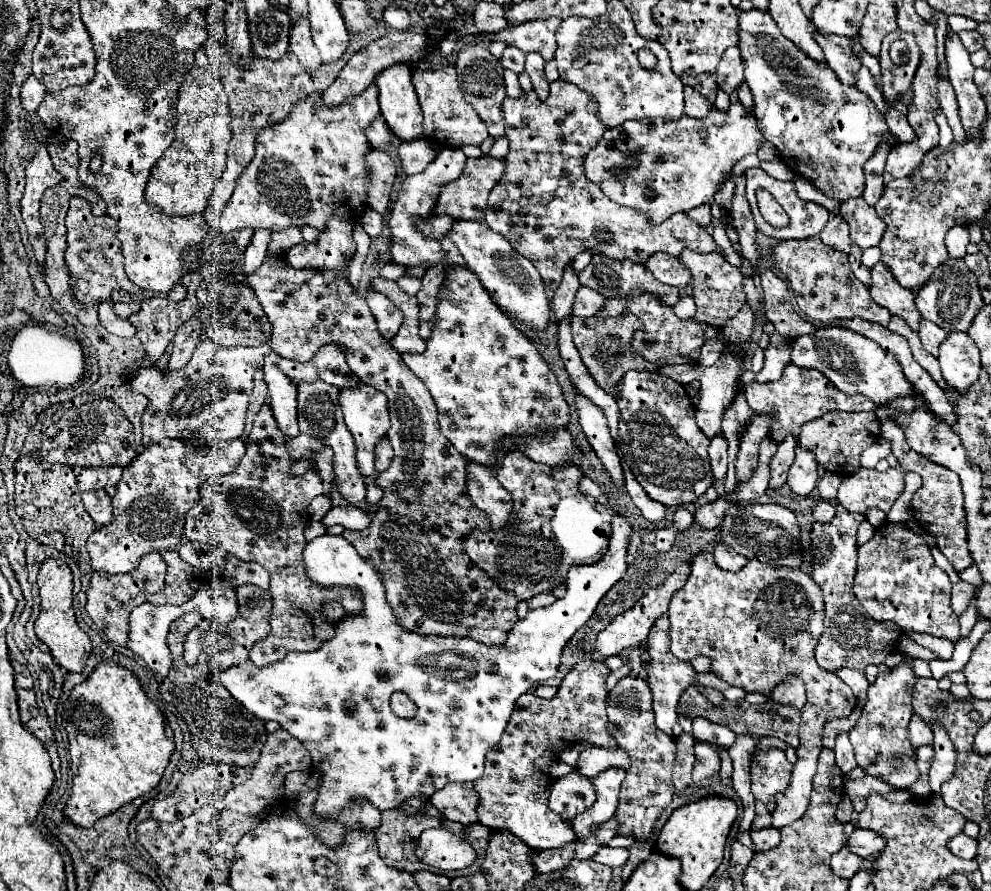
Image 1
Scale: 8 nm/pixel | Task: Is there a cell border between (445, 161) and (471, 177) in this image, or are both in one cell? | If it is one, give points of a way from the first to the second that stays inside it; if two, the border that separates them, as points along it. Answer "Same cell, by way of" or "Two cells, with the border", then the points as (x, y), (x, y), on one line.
Two cells, with the border (434, 210), (437, 199), (440, 197), (441, 189), (446, 184), (451, 184), (460, 177), (467, 159)

